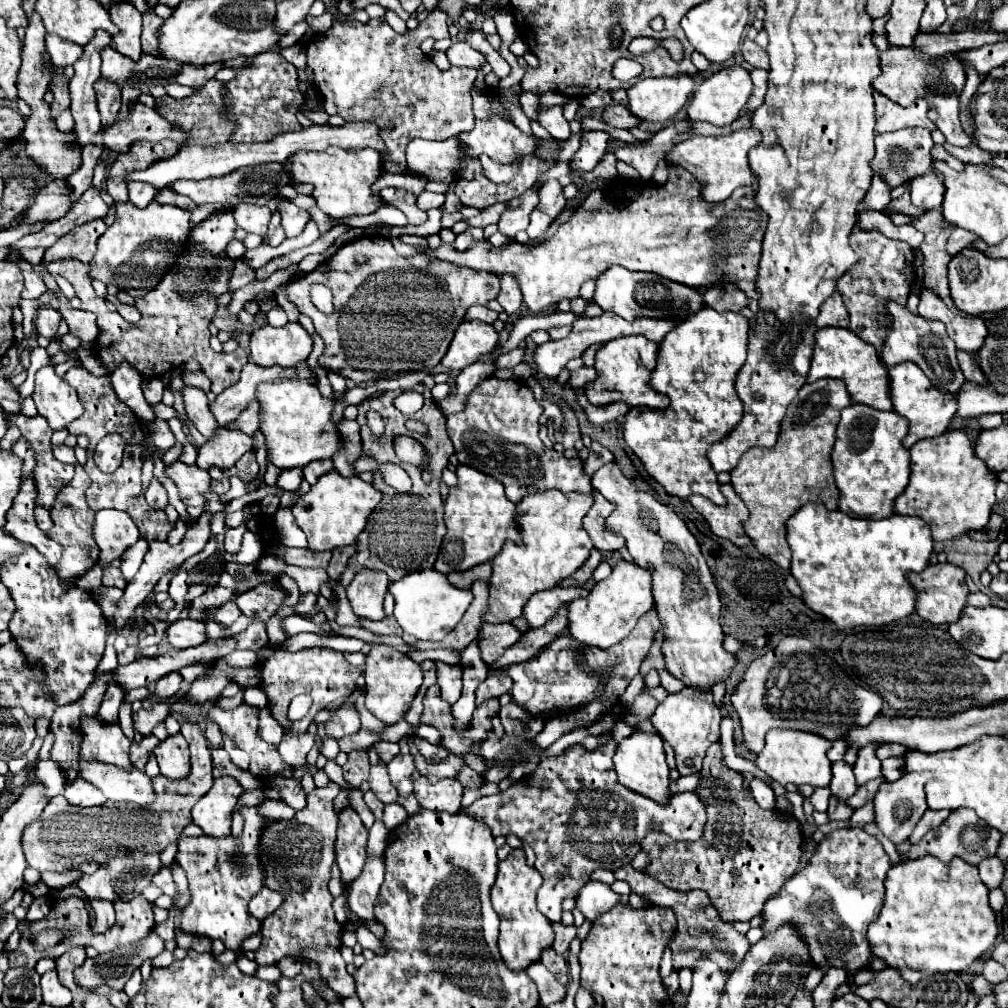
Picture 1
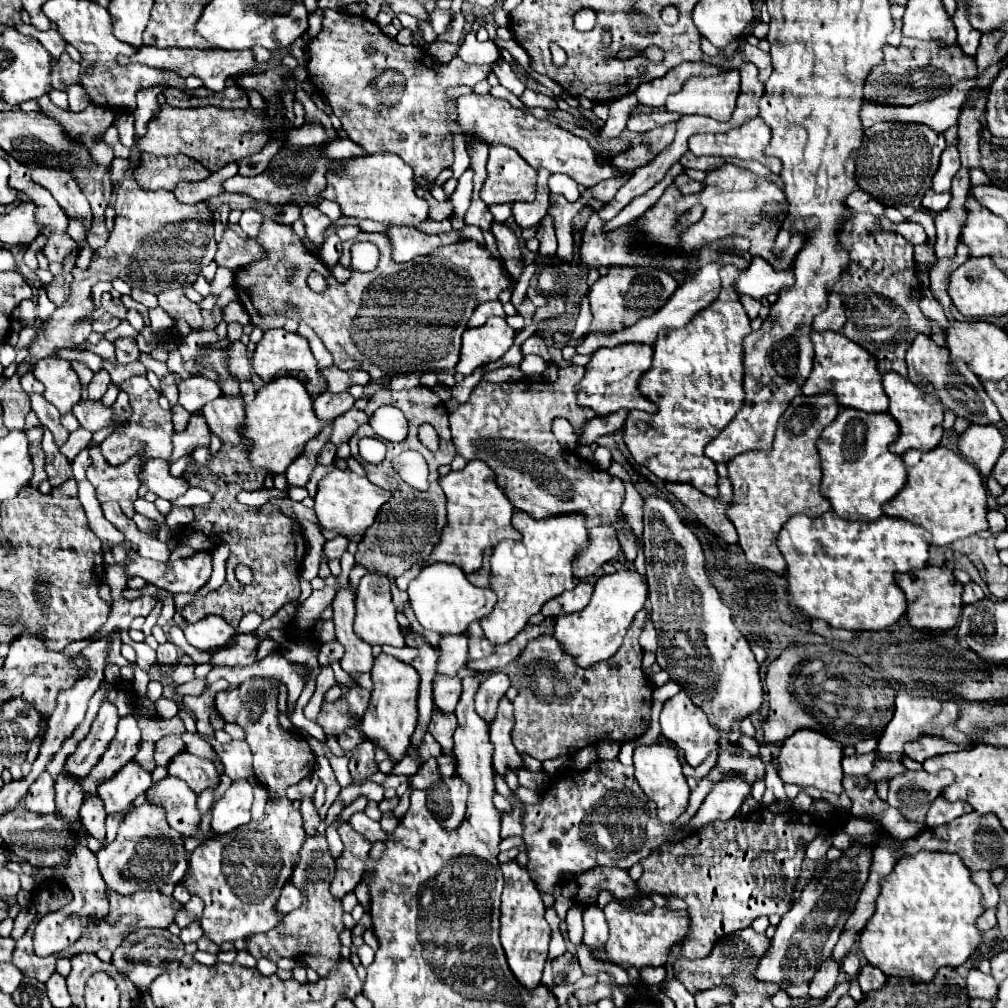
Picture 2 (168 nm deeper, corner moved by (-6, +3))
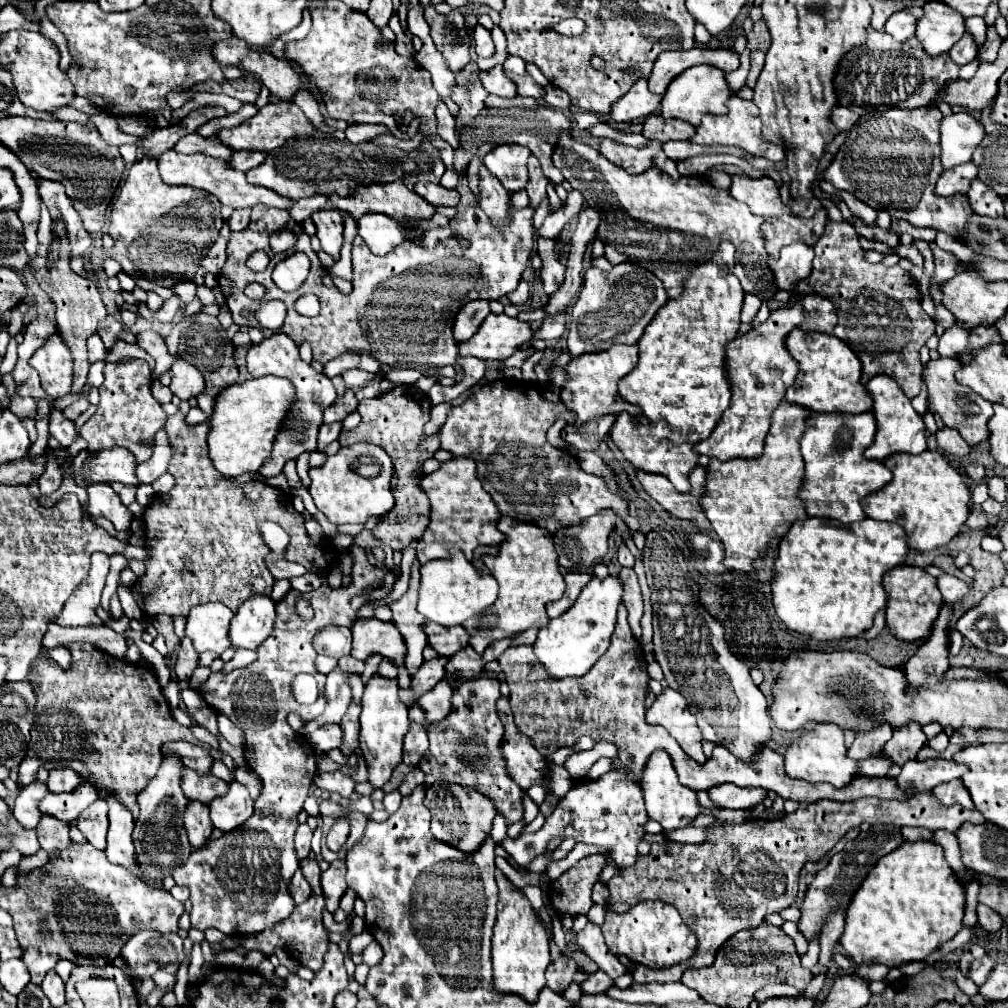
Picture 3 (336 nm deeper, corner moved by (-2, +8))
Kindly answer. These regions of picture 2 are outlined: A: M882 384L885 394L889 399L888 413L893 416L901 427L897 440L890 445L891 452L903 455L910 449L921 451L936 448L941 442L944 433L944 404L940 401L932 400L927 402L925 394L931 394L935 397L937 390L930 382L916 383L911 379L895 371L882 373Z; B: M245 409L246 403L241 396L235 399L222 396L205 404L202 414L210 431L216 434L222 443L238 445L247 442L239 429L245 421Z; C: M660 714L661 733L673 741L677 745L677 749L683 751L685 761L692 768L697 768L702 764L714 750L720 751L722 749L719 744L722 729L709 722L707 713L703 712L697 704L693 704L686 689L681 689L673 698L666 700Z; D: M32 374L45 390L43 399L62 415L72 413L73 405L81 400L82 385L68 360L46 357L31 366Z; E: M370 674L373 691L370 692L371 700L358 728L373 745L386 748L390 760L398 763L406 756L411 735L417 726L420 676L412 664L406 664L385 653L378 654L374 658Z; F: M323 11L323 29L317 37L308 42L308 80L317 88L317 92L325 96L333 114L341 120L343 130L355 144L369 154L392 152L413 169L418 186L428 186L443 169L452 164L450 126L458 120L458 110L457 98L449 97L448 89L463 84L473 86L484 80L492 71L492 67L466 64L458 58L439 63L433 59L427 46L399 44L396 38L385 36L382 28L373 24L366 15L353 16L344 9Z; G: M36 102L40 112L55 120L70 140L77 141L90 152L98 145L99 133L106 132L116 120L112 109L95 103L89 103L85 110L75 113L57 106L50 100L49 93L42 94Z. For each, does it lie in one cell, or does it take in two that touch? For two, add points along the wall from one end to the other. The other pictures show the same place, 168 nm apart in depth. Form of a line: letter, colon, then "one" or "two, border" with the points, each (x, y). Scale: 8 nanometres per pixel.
A: one
B: one
C: one
D: one
E: one
F: one
G: one

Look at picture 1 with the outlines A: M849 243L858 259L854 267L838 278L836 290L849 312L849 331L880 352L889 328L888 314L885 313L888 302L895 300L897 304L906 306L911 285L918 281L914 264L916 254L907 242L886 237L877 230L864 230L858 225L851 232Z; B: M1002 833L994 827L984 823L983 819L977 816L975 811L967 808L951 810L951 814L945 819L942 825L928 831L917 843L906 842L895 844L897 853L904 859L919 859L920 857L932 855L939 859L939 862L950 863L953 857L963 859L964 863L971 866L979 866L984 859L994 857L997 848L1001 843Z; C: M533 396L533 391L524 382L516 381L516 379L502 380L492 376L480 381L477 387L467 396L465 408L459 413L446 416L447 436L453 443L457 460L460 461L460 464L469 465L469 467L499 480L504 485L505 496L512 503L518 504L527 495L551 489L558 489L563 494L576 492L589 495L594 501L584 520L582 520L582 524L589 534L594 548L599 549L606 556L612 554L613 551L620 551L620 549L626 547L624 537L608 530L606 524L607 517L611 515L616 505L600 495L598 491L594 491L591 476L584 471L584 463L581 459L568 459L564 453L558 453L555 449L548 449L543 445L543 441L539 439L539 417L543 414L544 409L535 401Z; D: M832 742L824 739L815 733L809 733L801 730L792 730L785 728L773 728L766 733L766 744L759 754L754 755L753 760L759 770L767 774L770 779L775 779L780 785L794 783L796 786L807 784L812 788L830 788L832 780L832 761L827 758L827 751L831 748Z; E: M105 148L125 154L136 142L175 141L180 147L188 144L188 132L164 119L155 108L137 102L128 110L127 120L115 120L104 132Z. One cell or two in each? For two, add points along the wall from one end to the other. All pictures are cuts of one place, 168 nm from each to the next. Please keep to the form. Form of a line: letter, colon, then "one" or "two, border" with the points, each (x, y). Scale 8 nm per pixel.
A: one
B: one
C: one
D: one
E: one

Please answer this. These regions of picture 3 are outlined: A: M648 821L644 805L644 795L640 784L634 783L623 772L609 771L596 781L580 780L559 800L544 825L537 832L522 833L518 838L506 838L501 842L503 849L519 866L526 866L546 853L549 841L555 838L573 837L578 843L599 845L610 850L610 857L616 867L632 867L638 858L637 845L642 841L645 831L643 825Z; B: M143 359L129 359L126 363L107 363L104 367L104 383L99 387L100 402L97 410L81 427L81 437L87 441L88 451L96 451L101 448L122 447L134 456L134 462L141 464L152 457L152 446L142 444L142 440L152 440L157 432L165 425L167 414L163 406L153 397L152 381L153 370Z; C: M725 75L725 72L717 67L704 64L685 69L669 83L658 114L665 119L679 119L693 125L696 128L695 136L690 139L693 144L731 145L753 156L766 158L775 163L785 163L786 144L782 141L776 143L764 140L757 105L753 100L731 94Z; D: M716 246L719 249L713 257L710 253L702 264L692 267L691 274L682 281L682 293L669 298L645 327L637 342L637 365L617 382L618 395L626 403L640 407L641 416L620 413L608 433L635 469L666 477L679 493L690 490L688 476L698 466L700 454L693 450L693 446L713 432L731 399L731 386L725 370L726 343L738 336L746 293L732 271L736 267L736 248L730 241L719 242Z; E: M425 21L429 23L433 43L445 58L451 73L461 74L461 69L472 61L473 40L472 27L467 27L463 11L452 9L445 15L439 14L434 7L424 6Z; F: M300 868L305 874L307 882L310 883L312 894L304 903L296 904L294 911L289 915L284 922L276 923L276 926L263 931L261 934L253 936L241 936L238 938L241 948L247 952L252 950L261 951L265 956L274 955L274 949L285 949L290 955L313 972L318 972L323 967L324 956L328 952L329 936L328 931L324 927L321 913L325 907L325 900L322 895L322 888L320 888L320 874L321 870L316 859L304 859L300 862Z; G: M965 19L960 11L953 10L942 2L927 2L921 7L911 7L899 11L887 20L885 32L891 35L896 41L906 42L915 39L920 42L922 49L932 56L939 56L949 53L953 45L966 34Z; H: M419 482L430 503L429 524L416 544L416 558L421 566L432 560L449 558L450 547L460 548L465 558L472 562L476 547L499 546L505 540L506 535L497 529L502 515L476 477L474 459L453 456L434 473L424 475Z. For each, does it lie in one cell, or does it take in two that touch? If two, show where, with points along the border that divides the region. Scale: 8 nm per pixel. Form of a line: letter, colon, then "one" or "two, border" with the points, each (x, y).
A: one
B: one
C: two, border (731, 94), (726, 100), (726, 111), (724, 113), (714, 114), (707, 112), (695, 127)
D: one
E: one
F: one
G: two, border (923, 8), (922, 15), (916, 21), (913, 38)
H: one

